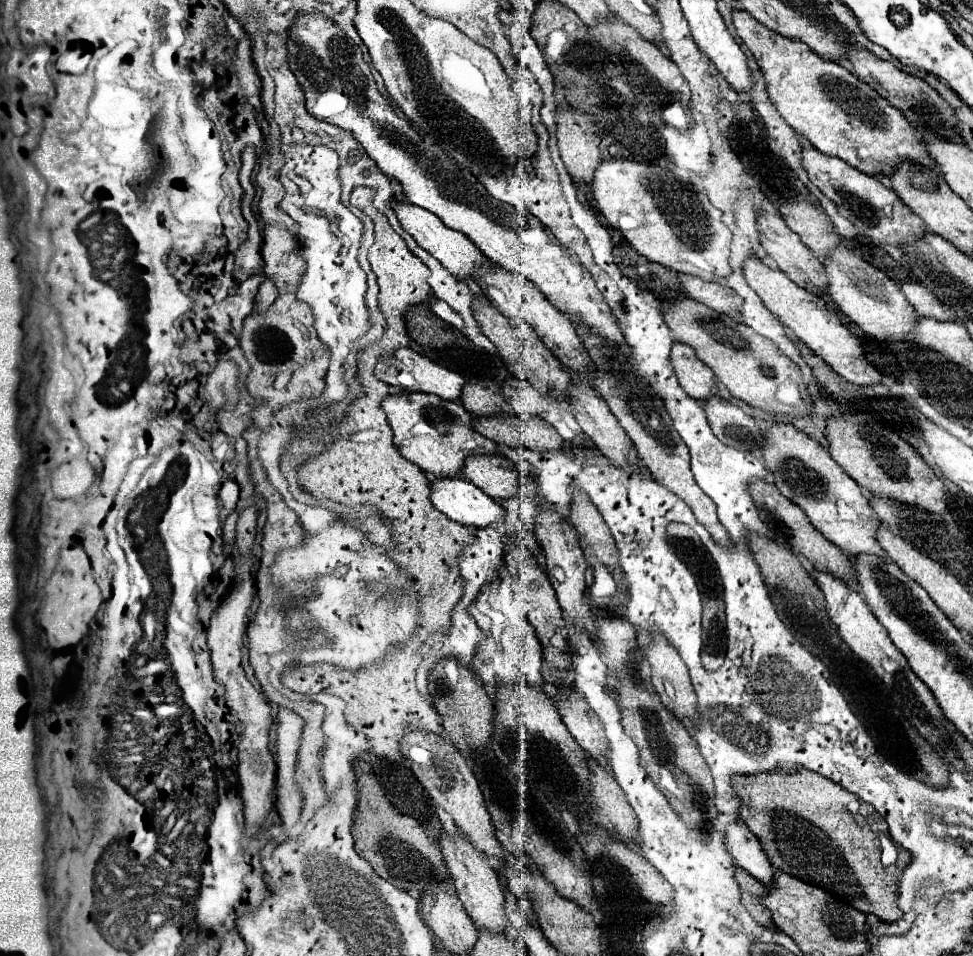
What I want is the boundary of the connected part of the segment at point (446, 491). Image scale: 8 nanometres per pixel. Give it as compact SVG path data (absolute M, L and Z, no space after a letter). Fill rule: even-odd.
M464 478L432 480L432 504L448 518L462 526L488 528L504 518L504 510L496 500Z

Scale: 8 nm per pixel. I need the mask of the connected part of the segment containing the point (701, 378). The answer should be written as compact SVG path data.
M674 344L670 360L672 360L680 386L686 390L690 398L706 400L710 394L718 392L714 372L694 354L690 346Z

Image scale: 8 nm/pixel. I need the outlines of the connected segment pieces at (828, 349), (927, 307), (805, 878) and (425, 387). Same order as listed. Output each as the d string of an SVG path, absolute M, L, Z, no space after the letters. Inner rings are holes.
M758 258L746 260L744 276L746 276L748 284L754 288L754 292L762 298L766 308L786 328L790 328L800 342L804 342L818 358L822 358L836 374L840 374L844 380L848 380L850 384L856 384L856 386L882 384L880 372L864 356L864 348L862 348L860 340L840 322L840 318L834 312L828 310L824 298L818 298L818 296L810 294L808 290L802 290L784 272L770 270Z
M904 282L902 284L902 292L906 294L908 302L916 308L918 316L936 318L938 322L956 320L954 312L944 302L940 302L938 298L934 298L934 294L930 294L930 290L926 290L924 286L914 284L914 282Z
M800 770L798 774L758 774L758 776L736 776L734 788L742 800L740 806L740 818L746 822L750 832L758 836L762 842L770 862L774 868L800 878L802 882L810 882L812 886L818 886L826 890L828 894L834 894L834 898L844 900L852 908L874 914L884 922L898 922L902 918L902 910L898 906L898 878L902 876L904 868L910 864L910 852L898 848L898 862L884 868L880 862L880 838L878 834L888 834L886 820L872 810L870 804L862 802L858 812L848 812L848 804L852 800L858 800L854 794L846 792L836 782L818 776L810 770Z
M400 348L394 352L392 358L382 358L376 364L376 378L398 388L398 390L408 390L408 392L424 392L424 394L436 394L442 400L458 400L458 394L462 394L462 386L466 386L466 378L458 372L452 372L436 362L432 362L428 356L422 356L410 348Z

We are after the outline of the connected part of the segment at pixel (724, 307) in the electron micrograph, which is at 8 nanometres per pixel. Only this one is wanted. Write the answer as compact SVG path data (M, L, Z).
M678 274L678 276L684 292L690 298L716 310L718 314L736 316L738 310L742 310L742 298L738 298L738 294L734 294L734 290L730 290L728 286L722 286L718 282L704 282L700 278L692 278L686 274Z

